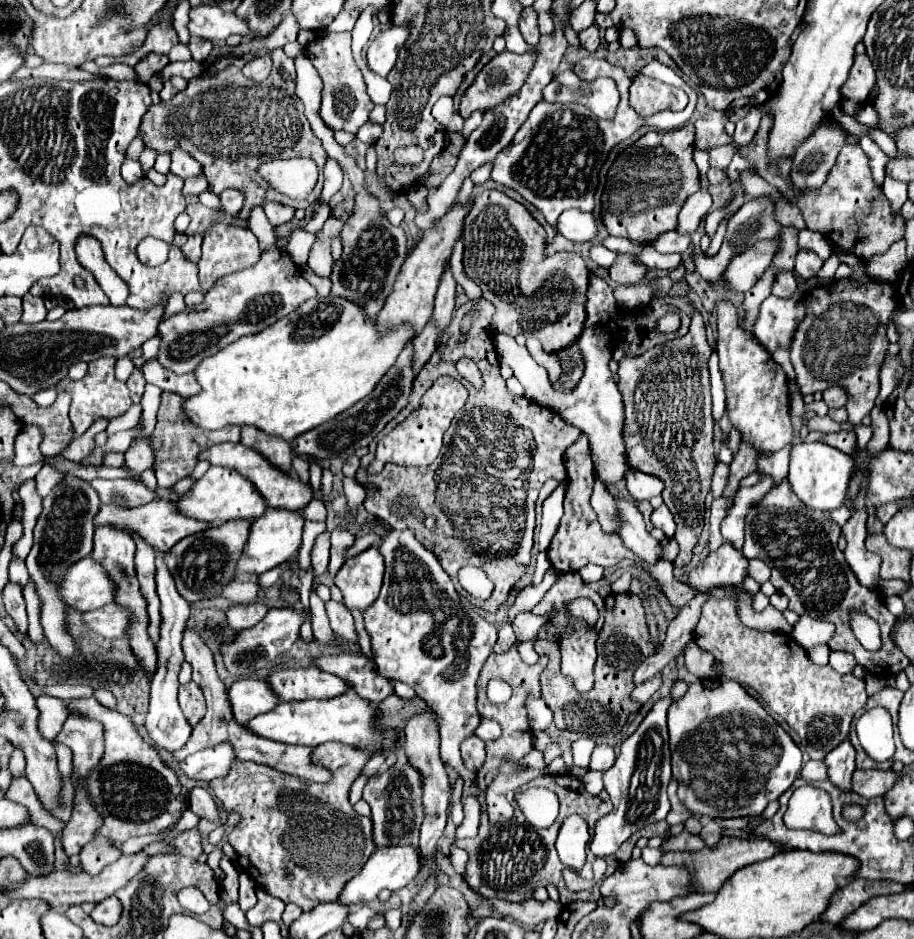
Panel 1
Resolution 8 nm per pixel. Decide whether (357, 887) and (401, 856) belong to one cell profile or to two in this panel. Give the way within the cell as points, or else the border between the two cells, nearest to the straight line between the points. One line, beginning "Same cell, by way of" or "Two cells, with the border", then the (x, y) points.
Same cell, by way of (379, 873)

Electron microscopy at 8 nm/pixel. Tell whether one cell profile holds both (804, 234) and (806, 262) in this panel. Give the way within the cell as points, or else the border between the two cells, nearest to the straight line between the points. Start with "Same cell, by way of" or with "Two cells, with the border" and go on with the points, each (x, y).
Two cells, with the border (799, 250), (814, 251), (814, 253), (816, 253), (816, 255), (818, 255), (820, 259), (823, 259), (824, 262)

